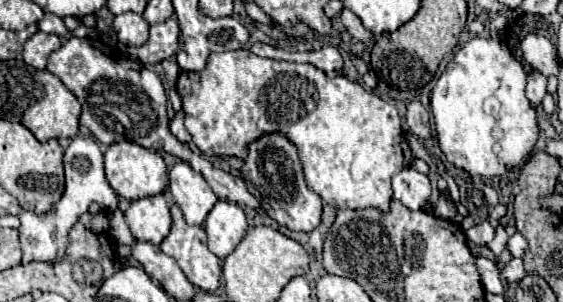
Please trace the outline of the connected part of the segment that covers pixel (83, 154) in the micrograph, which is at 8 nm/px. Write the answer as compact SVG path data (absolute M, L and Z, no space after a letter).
M76 136L64 152L64 170L66 170L66 190L62 198L56 202L54 210L36 214L22 212L20 214L20 246L22 246L22 262L48 262L56 264L64 258L64 250L68 248L68 232L76 224L76 220L88 212L92 202L98 202L104 210L114 210L118 206L118 198L104 176L102 152L92 138Z

